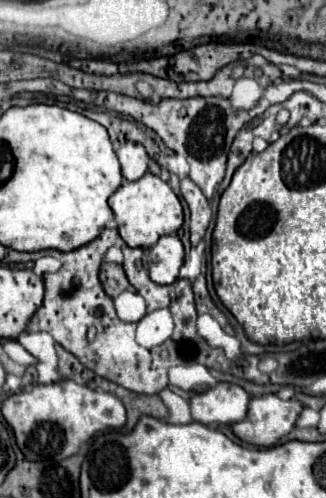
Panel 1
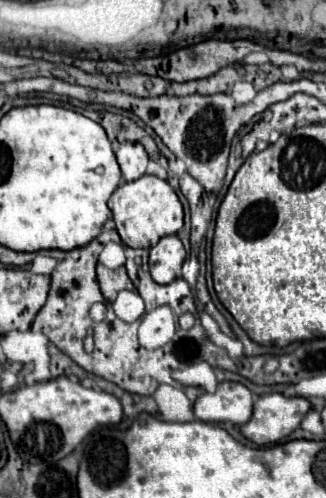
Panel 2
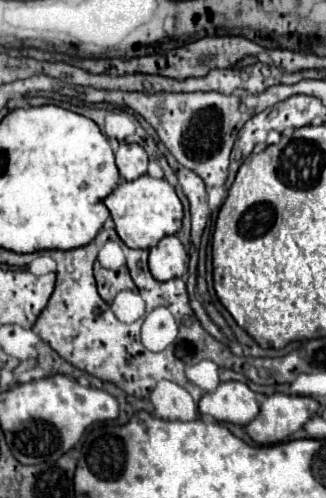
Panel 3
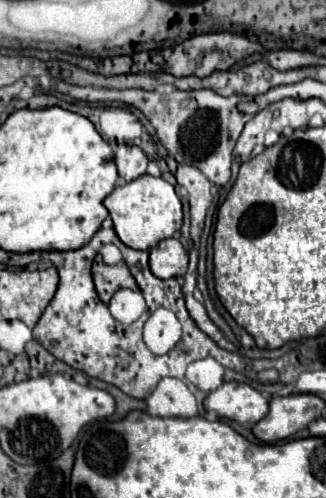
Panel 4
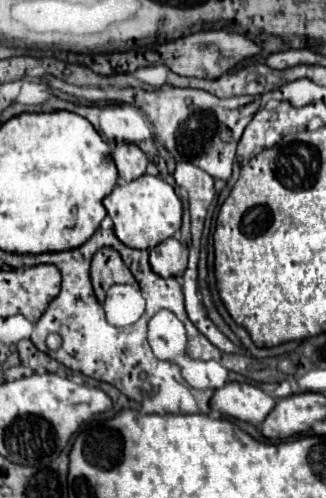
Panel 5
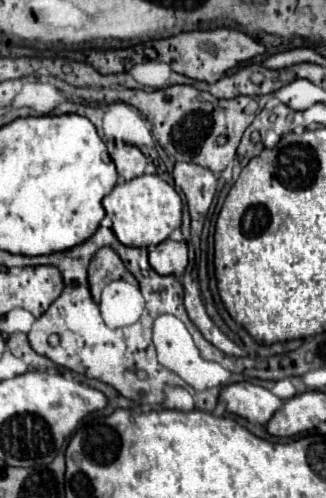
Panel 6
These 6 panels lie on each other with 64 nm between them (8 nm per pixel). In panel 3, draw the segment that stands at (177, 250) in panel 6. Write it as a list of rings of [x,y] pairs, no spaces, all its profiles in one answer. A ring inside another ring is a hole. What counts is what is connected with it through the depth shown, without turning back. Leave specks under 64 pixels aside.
[[[164,236],[154,248],[149,250],[149,270],[160,282],[180,278],[184,274],[186,260],[188,254],[176,236]]]

